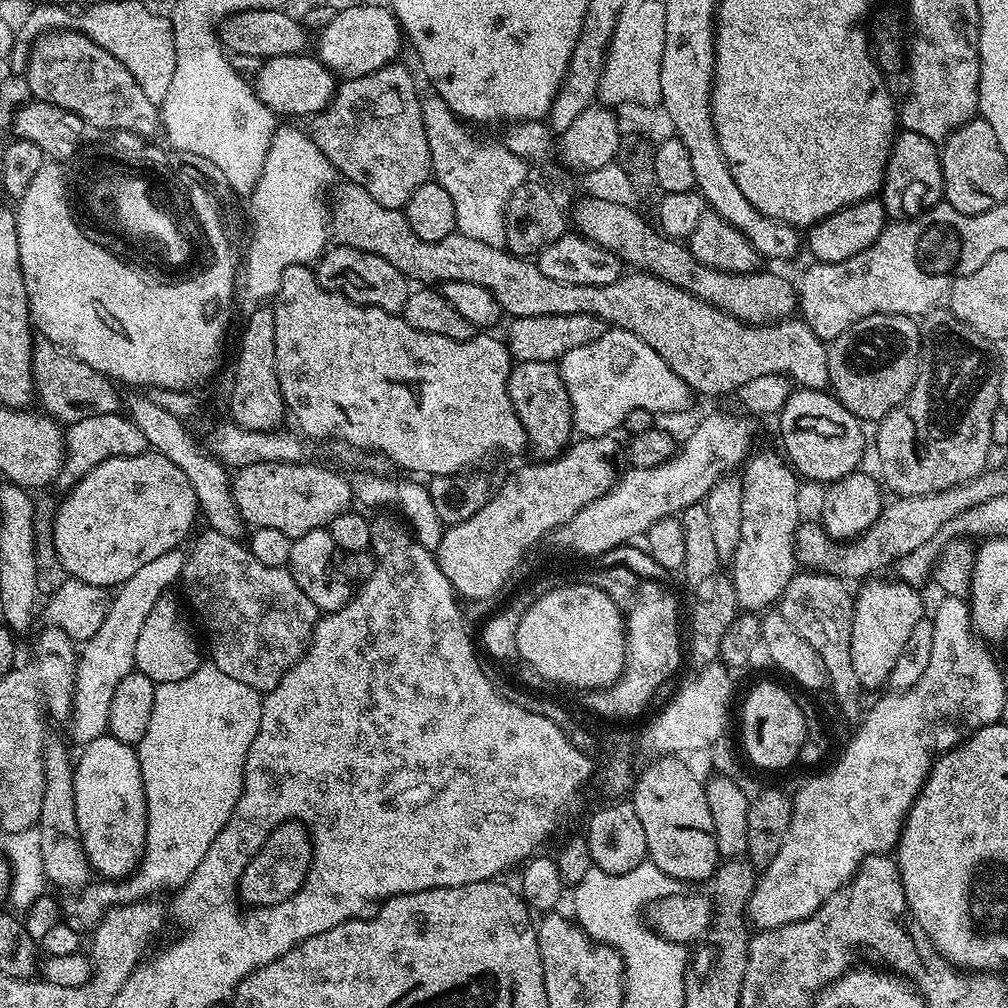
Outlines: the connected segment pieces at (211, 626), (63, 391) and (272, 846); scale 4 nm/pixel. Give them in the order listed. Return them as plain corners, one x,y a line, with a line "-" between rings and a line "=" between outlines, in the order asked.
219,530
213,532
204,532
196,540
196,545
191,549
187,549
184,557
184,568
180,572
180,580
184,584
184,592
188,595
188,604
196,611
198,619
204,623
204,632
208,635
208,648
212,651
210,656
211,663
216,665
218,670
222,670
222,674
227,674
229,678
234,678
237,682
246,682
246,686
250,686
255,692
267,694
280,685
280,680
290,671
293,666
300,661
301,656
308,649
308,643
312,640
312,631
316,629
316,621
318,619
318,609
314,606
314,602
310,602
310,598
306,598
306,594
302,594
302,590
298,590
298,582
294,582
294,578
288,572
287,567
275,568
274,566
264,565
252,553
248,546
245,546
239,539
226,535
=
37,335
32,341
32,387
38,404
40,400
39,407
44,415
51,416
61,426
82,422
86,418
98,418
98,414
114,414
122,408
122,396
120,400
117,385
111,376
103,376
101,372
94,370
94,366
86,366
86,362
41,335
=
288,820
268,835
258,854
254,854
252,861
244,868
238,885
239,899
248,906
267,906
289,900
302,887
304,877
311,868
312,837
300,821

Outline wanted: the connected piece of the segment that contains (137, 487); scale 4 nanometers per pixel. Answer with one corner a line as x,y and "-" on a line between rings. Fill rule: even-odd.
151,450
94,466
65,496
52,524
58,558
71,579
105,590
126,583
158,554
181,547
198,518
190,478
170,458

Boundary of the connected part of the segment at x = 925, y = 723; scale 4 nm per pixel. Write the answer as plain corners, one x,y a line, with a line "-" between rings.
936,612
934,614
931,613
930,619
934,626
934,643
930,649
930,662
926,665
922,678
918,678
918,682
913,688
908,688
905,692
899,694
888,694
892,696
882,697
869,712
867,709
859,721
858,727
860,729
853,734
852,741
845,746
844,753
840,756
840,761
829,772
824,772
821,776
816,776
813,780
806,781
797,792
794,792
792,796
792,817
790,818
790,826
788,827
786,838
782,842
774,862
770,862
768,867
763,869
762,875
757,879
756,889
753,890
752,897
746,902
747,919
753,925
756,923
755,927
757,929
781,928
783,924
798,922
802,918
814,914
820,909
822,902
826,902
826,898
830,898
830,894
834,894
840,887
852,879
853,874
858,870
858,866
867,856
891,853
900,839
900,831
904,829
904,819
908,817
908,812
916,800
916,795
920,792
920,788
924,785
924,779
927,778
928,771
932,768
934,754
949,752
949,750
955,748
960,743
965,733
977,732
978,729
984,728
988,724
997,723
1003,717
1000,715
1004,712
1004,676
1000,673
1000,668
996,665
995,660
988,654
989,645
976,635
972,627
971,615
943,616
942,613

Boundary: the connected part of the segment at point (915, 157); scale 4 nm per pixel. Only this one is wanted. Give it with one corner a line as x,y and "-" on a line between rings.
897,131
884,171
882,199
885,213
893,221
907,220
909,216
922,214
926,209
941,203
943,195
944,179
937,145
922,134

